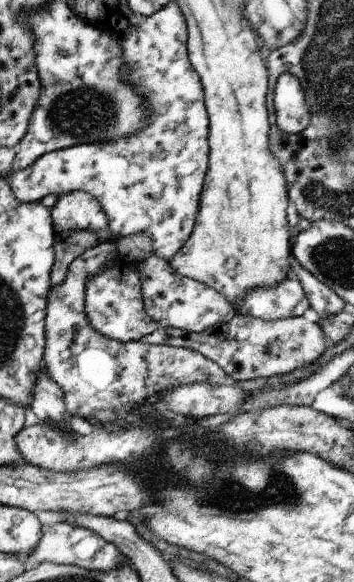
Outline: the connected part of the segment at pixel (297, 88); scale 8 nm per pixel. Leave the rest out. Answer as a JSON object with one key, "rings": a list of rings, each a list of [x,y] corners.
{"rings":[[[283,74],[276,83],[272,100],[278,128],[288,134],[301,133],[311,123],[305,91],[294,75]]]}

